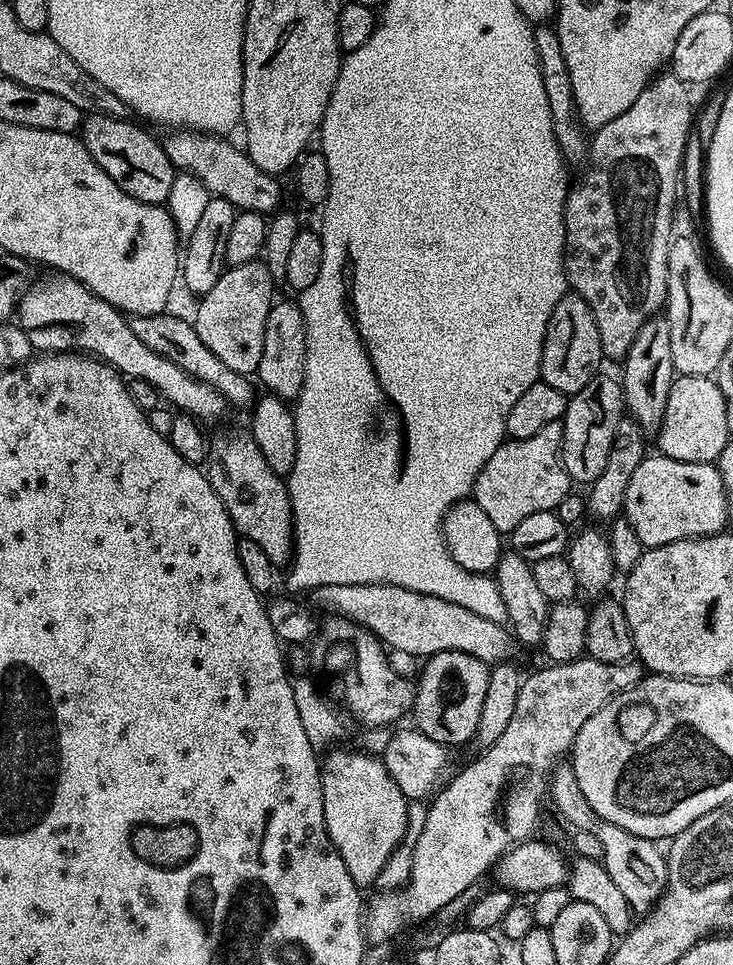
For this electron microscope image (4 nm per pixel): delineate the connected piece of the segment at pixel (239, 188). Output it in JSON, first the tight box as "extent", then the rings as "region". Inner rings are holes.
{"extent":[162,130,284,214],"region":[[[172,130],[162,143],[166,158],[181,173],[196,176],[212,196],[220,196],[233,204],[240,212],[272,214],[281,207],[284,188],[277,177],[258,170],[243,147],[235,148],[228,138],[199,130]],[[280,204],[280,205],[279,205]]]}

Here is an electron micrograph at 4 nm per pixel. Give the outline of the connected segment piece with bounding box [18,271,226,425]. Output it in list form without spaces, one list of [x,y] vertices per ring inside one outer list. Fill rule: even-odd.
[[[57,271],[44,275],[48,276],[41,280],[39,277],[28,285],[18,309],[18,322],[28,331],[37,353],[78,352],[94,356],[97,360],[111,364],[128,380],[150,382],[150,386],[157,388],[173,409],[192,416],[198,422],[208,425],[223,418],[226,409],[224,396],[218,394],[214,386],[208,386],[206,382],[186,374],[182,366],[174,366],[174,362],[162,358],[162,354],[154,354],[154,350],[150,350],[150,346],[143,344],[135,336],[134,330],[130,330],[125,313],[110,306],[110,302],[98,298],[98,294],[94,294],[73,276],[65,276]]]

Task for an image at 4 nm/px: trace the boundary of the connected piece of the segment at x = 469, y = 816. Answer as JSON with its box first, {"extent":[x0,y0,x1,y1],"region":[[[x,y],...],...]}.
{"extent":[364,654,646,945],"region":[[[587,654],[580,657],[578,660],[571,660],[565,664],[549,663],[548,668],[540,668],[537,672],[532,672],[523,677],[520,682],[520,689],[518,690],[518,703],[514,706],[514,715],[510,717],[510,723],[506,725],[506,731],[498,737],[498,742],[494,742],[490,747],[483,749],[479,754],[477,760],[472,760],[452,781],[445,783],[431,797],[428,813],[424,816],[424,825],[420,828],[420,833],[417,834],[416,840],[412,844],[412,869],[410,870],[410,878],[408,883],[404,885],[403,889],[397,891],[395,894],[376,894],[371,901],[366,904],[366,919],[364,922],[364,930],[366,933],[366,940],[369,945],[384,944],[391,936],[396,936],[403,930],[407,924],[411,926],[419,925],[421,922],[428,919],[428,917],[435,914],[435,911],[444,906],[448,902],[458,898],[466,889],[477,886],[481,883],[480,879],[484,875],[491,873],[495,864],[500,861],[500,857],[505,856],[507,852],[514,847],[515,844],[520,844],[524,840],[533,839],[536,827],[540,824],[540,807],[546,804],[546,797],[548,795],[548,781],[552,778],[552,769],[557,764],[561,763],[571,753],[572,743],[574,738],[578,738],[578,730],[582,730],[582,726],[586,723],[586,718],[590,718],[590,714],[598,714],[598,710],[602,710],[602,706],[607,700],[612,700],[619,692],[625,692],[628,688],[633,688],[639,680],[643,680],[646,675],[646,669],[639,660],[629,658],[622,662],[598,662]]]}

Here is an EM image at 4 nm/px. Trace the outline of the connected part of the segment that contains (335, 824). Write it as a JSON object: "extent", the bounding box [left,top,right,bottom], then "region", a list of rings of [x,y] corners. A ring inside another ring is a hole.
{"extent":[322,752,410,888],"region":[[[332,752],[322,760],[322,794],[324,795],[324,825],[336,853],[346,862],[352,878],[359,888],[371,887],[388,859],[400,844],[405,843],[408,832],[408,807],[410,801],[394,782],[379,755],[367,756],[364,752]]]}

